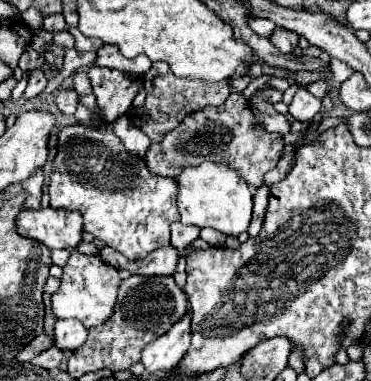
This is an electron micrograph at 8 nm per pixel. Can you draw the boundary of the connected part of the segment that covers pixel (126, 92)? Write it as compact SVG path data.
M93 67L89 71L89 79L93 85L93 95L97 97L97 113L91 115L89 125L113 125L121 115L125 115L141 89L141 77L131 79L123 71Z

